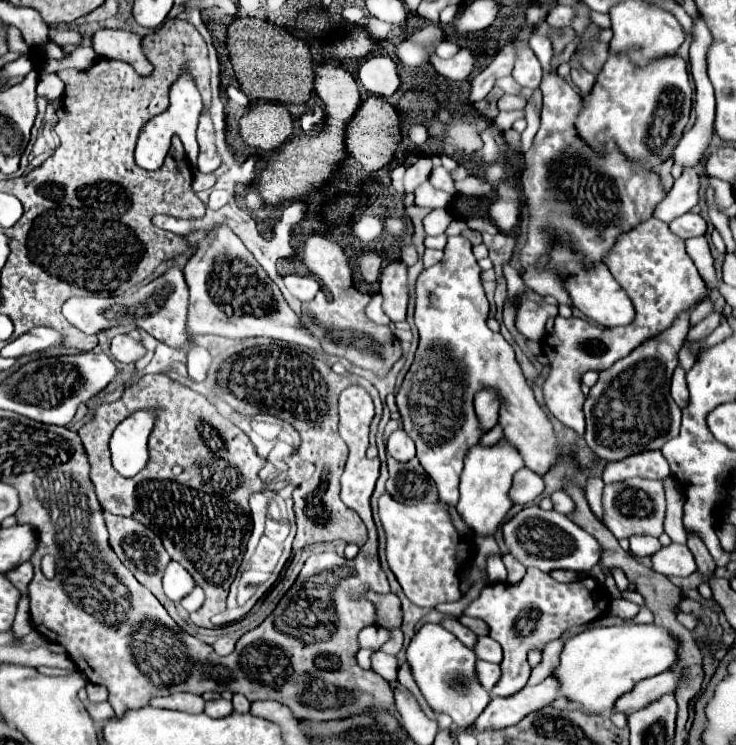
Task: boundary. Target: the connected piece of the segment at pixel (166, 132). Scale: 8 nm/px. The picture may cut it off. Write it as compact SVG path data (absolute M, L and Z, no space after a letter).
M183 73L171 87L171 107L169 107L169 111L149 119L145 123L145 127L141 129L139 139L137 139L137 147L135 147L135 163L143 169L149 169L149 171L159 169L163 165L163 159L165 159L167 151L169 151L171 137L179 135L189 163L195 165L197 163L197 153L199 153L199 147L197 147L197 141L195 141L195 129L197 129L199 113L201 113L201 95L199 95L195 83L193 83L191 75Z

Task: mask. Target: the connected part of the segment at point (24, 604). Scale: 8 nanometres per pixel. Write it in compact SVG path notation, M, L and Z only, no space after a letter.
M21 595L19 605L17 605L13 631L15 631L15 635L27 635L31 629L33 627L31 627L31 619L29 619L29 599L27 599L27 595Z

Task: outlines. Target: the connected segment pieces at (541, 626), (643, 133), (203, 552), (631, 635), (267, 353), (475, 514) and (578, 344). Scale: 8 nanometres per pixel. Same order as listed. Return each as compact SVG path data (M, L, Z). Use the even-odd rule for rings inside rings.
M527 569L525 577L517 585L489 583L481 595L465 609L465 615L479 617L489 625L489 637L503 647L501 681L491 689L495 697L509 697L519 693L529 679L531 667L527 663L527 651L531 647L545 647L549 641L559 639L567 627L595 621L609 609L609 593L601 583L583 577L573 583L559 583L549 573L539 569ZM603 601L603 607L601 607Z
M609 53L603 71L597 75L593 91L583 99L583 109L577 115L577 133L589 141L595 149L607 141L613 141L619 151L629 155L629 159L639 159L647 167L659 167L667 157L671 157L675 145L679 143L683 129L689 121L691 111L691 83L687 63L679 55L667 55L665 59L653 59L645 67L629 63L629 55Z
M145 375L137 383L125 387L123 395L115 403L99 405L93 413L93 419L79 429L79 437L85 443L85 451L91 465L91 483L95 487L97 499L103 511L113 515L123 515L137 519L145 527L153 529L171 559L179 561L193 575L195 583L199 583L205 591L205 603L201 609L191 613L191 621L197 627L213 627L211 617L225 609L225 599L229 593L229 585L237 575L239 563L243 559L247 539L251 535L251 515L249 515L249 497L261 489L261 479L253 477L253 465L237 465L221 461L221 415L215 405L209 403L203 395L193 389L169 381L167 375ZM153 409L155 411L155 427L149 435L149 463L135 477L121 477L111 463L109 441L115 427L127 419L133 411Z
M635 623L597 627L565 643L551 677L559 681L559 695L565 695L587 715L601 715L611 711L617 697L631 691L637 681L667 671L675 659L677 641L661 627Z
M261 345L245 349L243 353L225 359L217 371L215 395L233 405L243 415L271 413L291 423L301 433L301 447L291 457L289 479L297 487L295 503L299 503L299 531L295 535L295 551L319 541L341 539L363 547L367 541L367 529L361 517L343 505L337 493L337 479L343 473L347 461L347 445L337 431L337 399L345 387L361 385L371 395L379 395L377 389L361 377L341 377L321 359L297 349L285 349L281 345Z
M509 443L493 445L493 447L481 447L481 445L471 447L471 451L465 457L465 469L461 475L461 485L459 485L461 495L455 509L473 533L487 537L497 531L505 513L513 505L507 493L509 493L515 471L519 471L521 467L523 467L523 457Z
M655 217L621 235L609 257L605 257L605 263L617 283L631 295L637 311L633 323L629 323L627 327L603 329L577 317L565 319L559 315L555 317L553 333L541 341L543 353L549 359L549 375L543 383L545 405L563 425L575 429L577 433L585 431L585 395L581 391L583 373L589 369L603 371L611 367L611 363L629 355L645 339L667 329L681 311L709 293L695 263L685 251L685 241L677 239L677 235L669 231L669 225Z

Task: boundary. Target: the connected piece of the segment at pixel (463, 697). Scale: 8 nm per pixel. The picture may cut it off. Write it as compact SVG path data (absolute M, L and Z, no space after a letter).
M427 623L415 633L407 647L407 663L429 707L435 713L451 715L453 723L461 729L469 727L491 701L491 693L481 687L477 679L475 651L465 647L453 633L445 631L441 625Z

